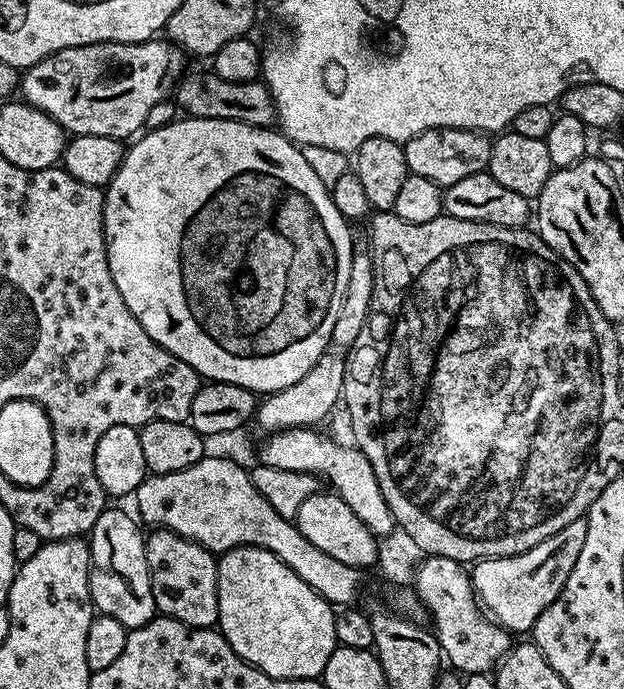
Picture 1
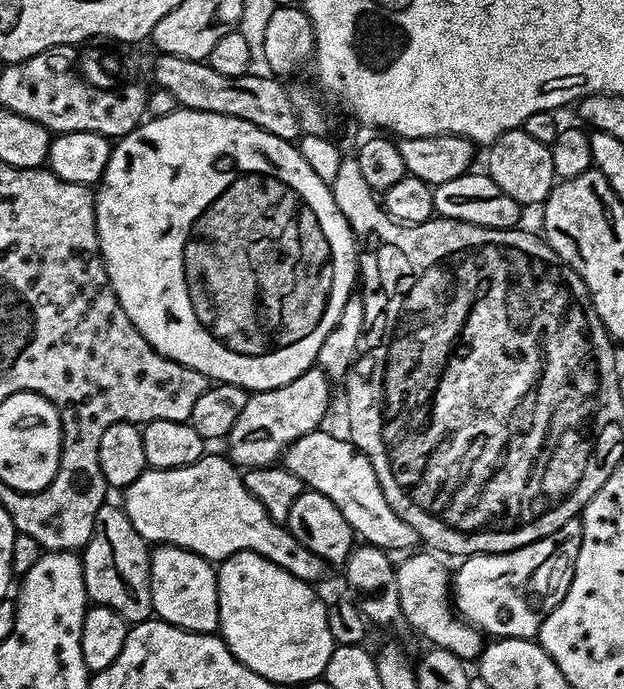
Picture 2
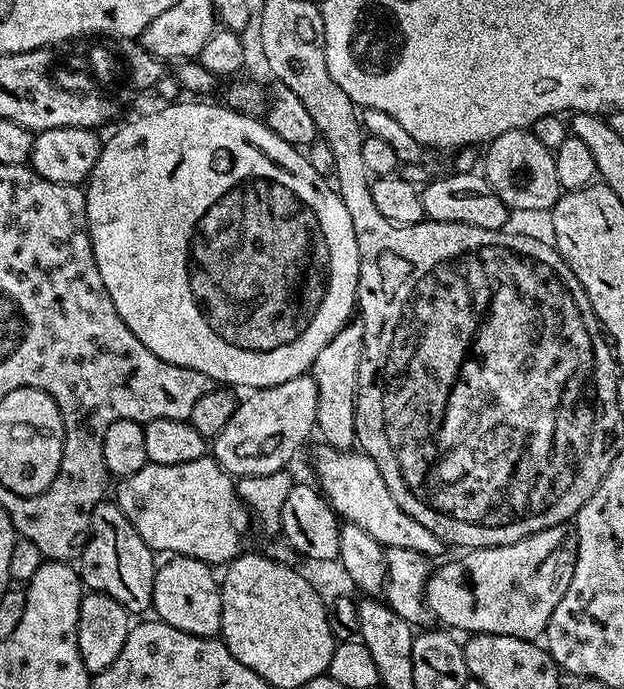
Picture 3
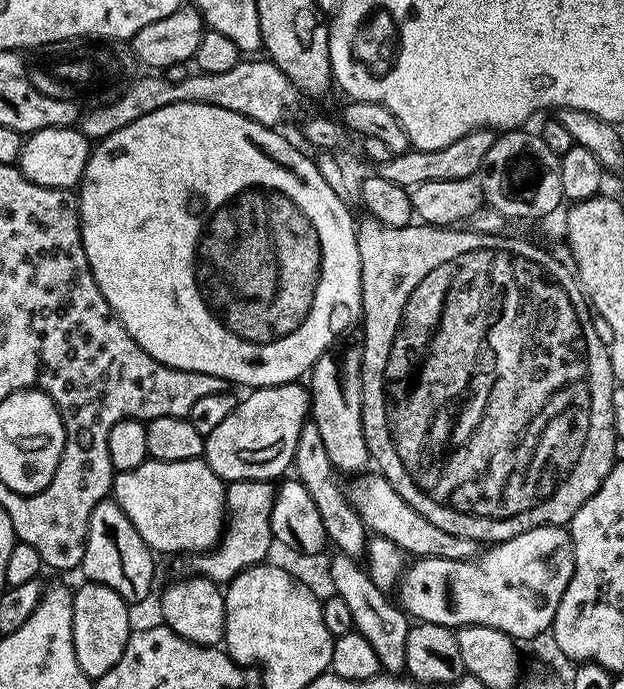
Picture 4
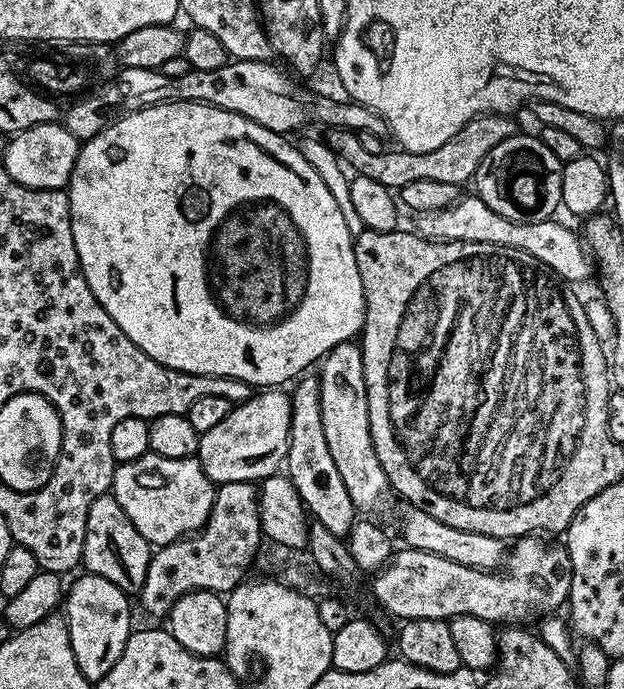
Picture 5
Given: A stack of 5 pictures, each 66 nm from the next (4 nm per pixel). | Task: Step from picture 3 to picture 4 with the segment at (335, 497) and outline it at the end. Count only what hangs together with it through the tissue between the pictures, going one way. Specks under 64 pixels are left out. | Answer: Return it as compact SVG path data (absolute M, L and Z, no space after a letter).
M360 474L355 477L352 485L347 485L348 500L354 506L354 510L362 518L362 522L368 527L369 533L390 538L394 546L398 546L405 554L412 558L446 558L447 560L471 560L477 555L477 541L470 538L458 538L458 534L449 534L434 526L427 518L422 518L394 486L384 476L379 474Z

